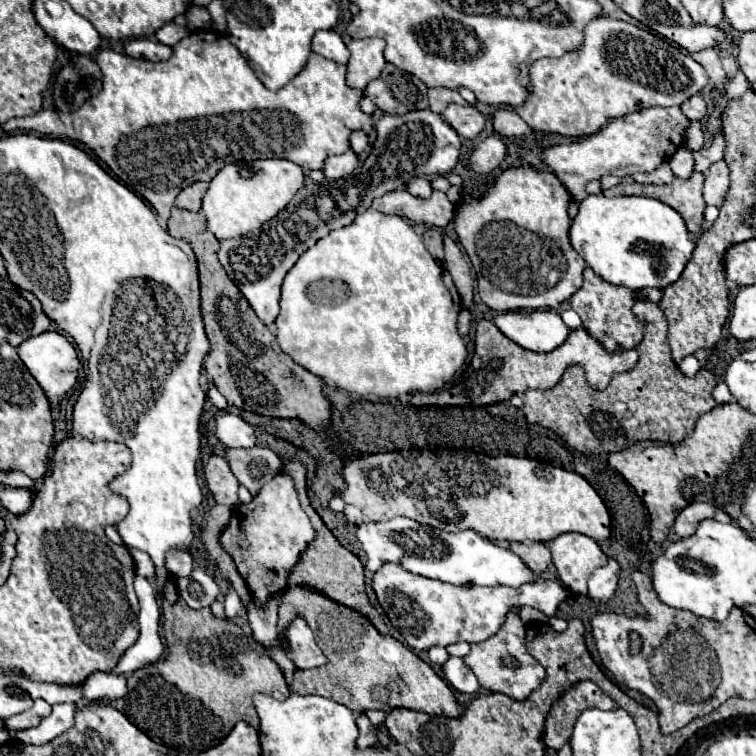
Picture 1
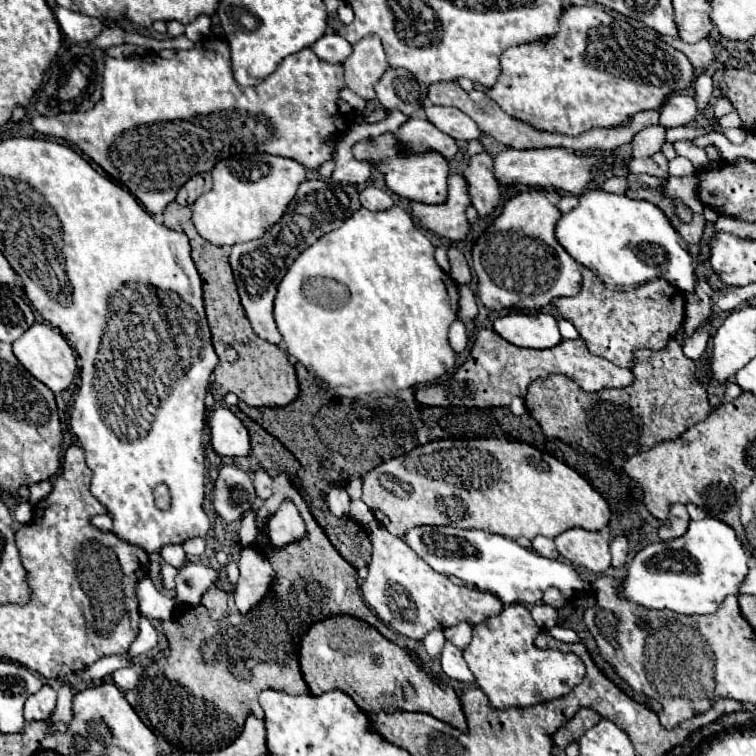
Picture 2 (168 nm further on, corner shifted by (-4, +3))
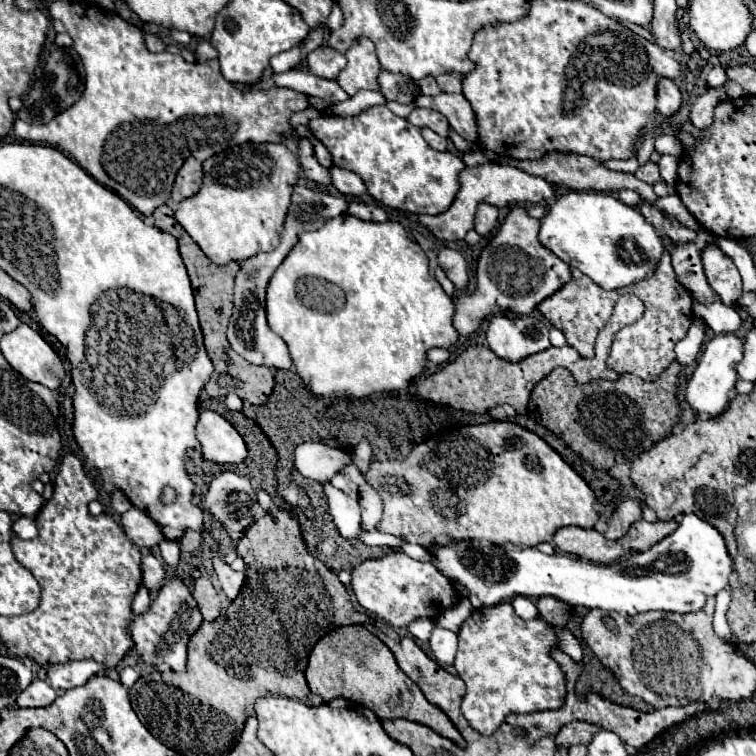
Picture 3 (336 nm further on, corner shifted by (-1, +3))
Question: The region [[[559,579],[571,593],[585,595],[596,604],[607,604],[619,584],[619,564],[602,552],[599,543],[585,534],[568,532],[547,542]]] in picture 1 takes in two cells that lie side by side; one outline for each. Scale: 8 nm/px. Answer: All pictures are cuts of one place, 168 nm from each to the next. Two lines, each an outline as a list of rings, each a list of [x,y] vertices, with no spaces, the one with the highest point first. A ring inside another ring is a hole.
[[[560,534],[547,545],[559,579],[571,593],[578,595],[586,595],[587,580],[609,560],[599,543],[585,534]]]
[[[609,558],[606,566],[597,568],[592,577],[587,580],[587,593],[596,604],[607,604],[614,596],[619,584],[619,564],[614,558]]]

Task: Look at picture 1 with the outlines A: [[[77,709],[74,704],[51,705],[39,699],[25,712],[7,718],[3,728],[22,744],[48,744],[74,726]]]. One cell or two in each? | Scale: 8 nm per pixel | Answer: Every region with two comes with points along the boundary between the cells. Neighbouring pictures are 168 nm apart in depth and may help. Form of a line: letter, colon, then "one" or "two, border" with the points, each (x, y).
A: two, border (51, 705), (50, 712), (37, 725), (26, 729), (14, 730), (11, 733)

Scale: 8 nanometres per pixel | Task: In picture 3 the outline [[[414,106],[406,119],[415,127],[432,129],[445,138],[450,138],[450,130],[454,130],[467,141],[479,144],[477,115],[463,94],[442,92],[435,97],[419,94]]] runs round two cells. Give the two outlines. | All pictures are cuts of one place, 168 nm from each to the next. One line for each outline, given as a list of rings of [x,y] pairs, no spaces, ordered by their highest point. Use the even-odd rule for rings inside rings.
[[[442,92],[439,96],[431,97],[419,94],[415,98],[415,108],[436,109],[447,117],[452,130],[457,131],[467,141],[479,144],[479,125],[477,115],[463,94]]]
[[[414,108],[409,120],[415,127],[432,129],[441,137],[450,138],[451,124],[443,113],[431,108]]]

